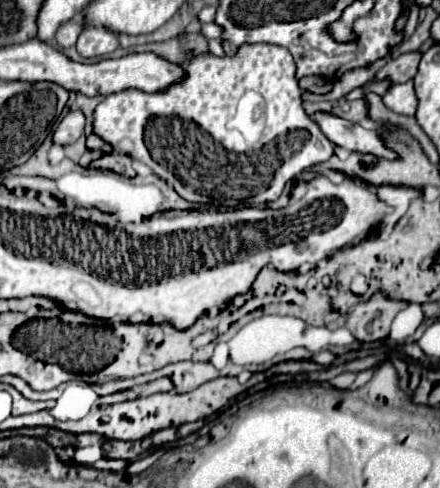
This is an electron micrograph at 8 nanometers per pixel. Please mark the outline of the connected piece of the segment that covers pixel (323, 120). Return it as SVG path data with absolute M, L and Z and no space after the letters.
M317 111L311 119L321 127L325 137L337 147L357 151L363 155L375 155L379 159L397 159L397 153L385 145L381 131L365 129L357 123L349 123L337 115L329 115L325 111Z

